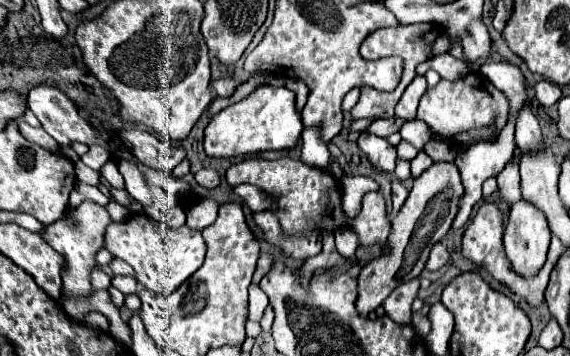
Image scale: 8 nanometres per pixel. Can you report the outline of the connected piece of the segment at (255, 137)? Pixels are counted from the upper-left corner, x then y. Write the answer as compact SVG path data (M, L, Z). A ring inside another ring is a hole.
M259 86L245 100L231 104L213 116L205 128L205 152L215 158L235 158L267 150L291 150L301 140L303 128L295 104L295 92L287 88Z

